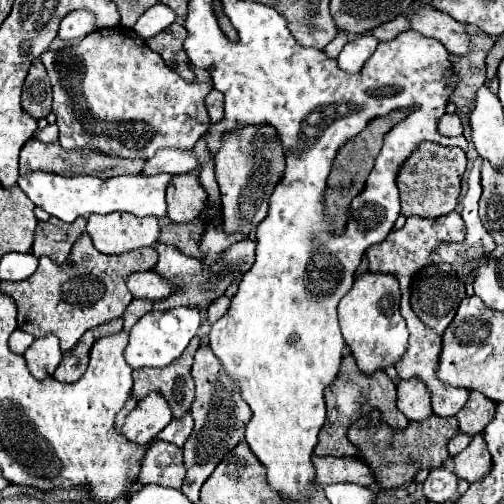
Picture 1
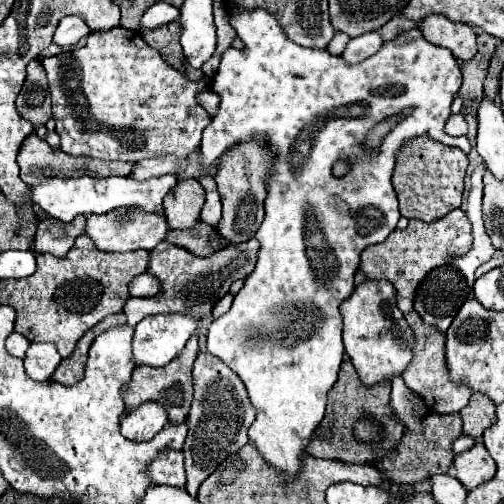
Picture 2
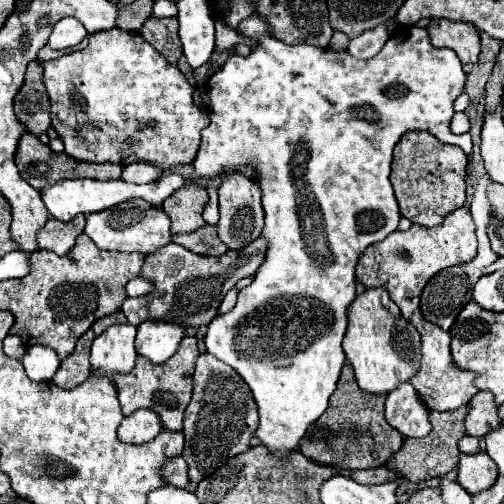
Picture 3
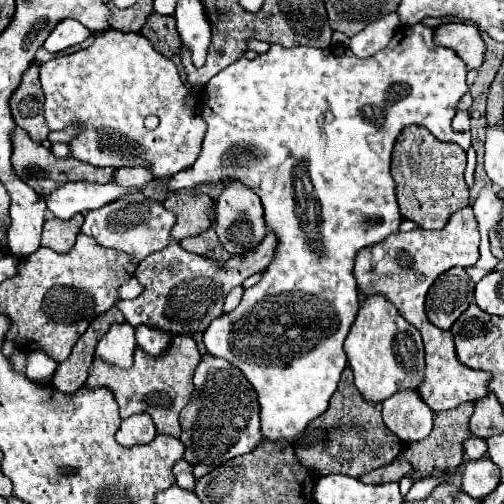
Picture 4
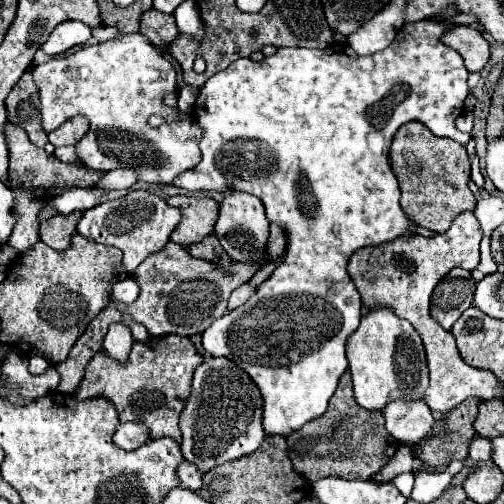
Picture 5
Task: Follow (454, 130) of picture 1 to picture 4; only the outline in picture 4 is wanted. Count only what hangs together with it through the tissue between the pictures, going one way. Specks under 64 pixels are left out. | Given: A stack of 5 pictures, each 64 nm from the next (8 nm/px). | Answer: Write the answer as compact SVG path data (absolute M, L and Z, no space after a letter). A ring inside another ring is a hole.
M458 112L452 120L452 128L456 132L468 132L470 130L470 114L468 112Z

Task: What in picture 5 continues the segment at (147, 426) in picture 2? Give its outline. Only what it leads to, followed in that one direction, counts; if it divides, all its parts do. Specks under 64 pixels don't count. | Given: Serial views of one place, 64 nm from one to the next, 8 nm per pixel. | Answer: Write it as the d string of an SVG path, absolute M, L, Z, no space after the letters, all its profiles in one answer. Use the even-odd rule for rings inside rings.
M126 422L126 424L118 424L114 436L112 436L112 442L114 446L118 448L124 448L124 450L136 450L140 448L142 444L146 444L146 440L150 440L148 436L148 428L140 422Z

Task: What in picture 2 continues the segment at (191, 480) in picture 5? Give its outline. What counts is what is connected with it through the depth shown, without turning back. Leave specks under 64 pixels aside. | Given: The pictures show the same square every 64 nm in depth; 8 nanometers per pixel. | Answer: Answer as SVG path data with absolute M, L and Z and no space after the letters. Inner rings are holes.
M162 450L160 456L148 466L148 476L154 484L168 484L176 488L184 488L186 472L184 472L184 456L176 450Z

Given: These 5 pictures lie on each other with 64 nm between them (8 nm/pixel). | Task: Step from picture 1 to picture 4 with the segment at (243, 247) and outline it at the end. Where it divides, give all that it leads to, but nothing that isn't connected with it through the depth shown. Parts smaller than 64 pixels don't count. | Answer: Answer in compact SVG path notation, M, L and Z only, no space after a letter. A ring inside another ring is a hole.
M268 232L268 236L254 252L248 252L244 256L230 256L228 262L218 264L204 256L186 252L178 242L170 242L164 250L144 258L138 264L134 276L144 286L144 292L134 300L116 302L116 308L132 326L144 324L170 334L204 332L214 318L224 314L222 306L228 292L236 286L242 286L242 282L248 276L264 272L268 268L268 264L274 260L276 246L278 238L272 232Z

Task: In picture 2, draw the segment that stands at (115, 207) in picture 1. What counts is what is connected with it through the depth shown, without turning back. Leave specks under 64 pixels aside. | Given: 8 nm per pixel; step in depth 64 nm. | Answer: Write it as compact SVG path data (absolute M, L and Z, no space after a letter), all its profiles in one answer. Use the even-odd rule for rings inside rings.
M172 174L136 182L130 176L126 178L44 178L38 186L32 186L34 202L52 218L62 222L72 222L78 214L106 214L122 206L140 206L146 212L162 212L164 196L178 184L178 178Z

